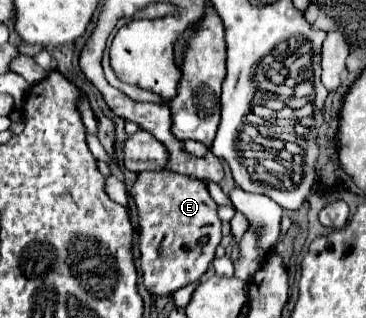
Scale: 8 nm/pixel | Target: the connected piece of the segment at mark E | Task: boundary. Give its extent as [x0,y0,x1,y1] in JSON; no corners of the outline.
[131,169,221,295]

